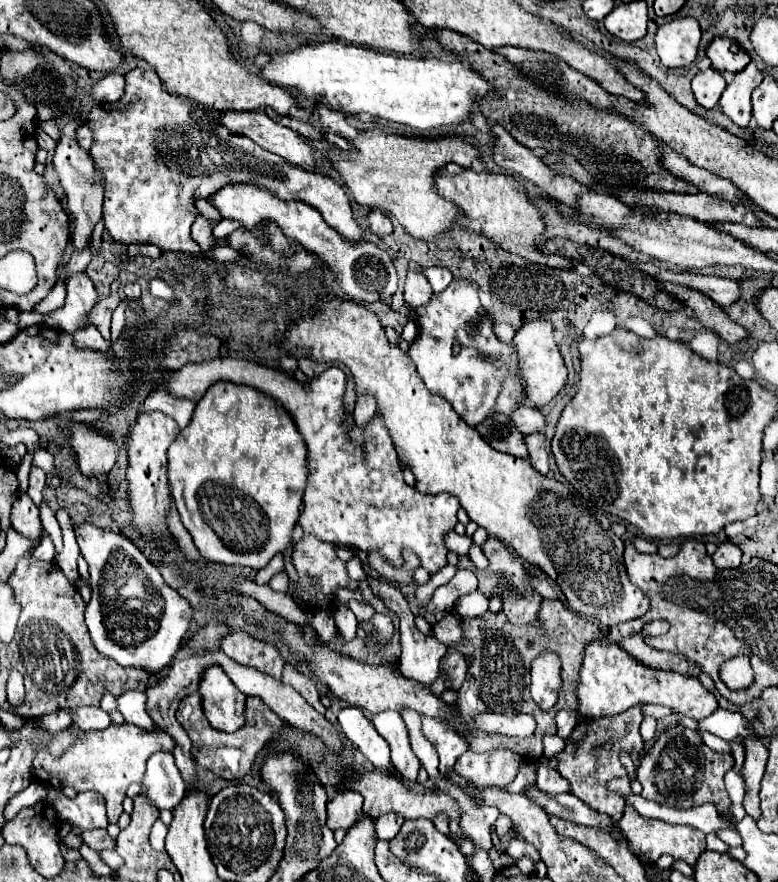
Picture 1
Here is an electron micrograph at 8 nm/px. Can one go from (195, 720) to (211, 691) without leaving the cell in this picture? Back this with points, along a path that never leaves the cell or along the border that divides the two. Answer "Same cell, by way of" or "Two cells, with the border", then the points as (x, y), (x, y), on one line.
Two cells, with the border (198, 693), (202, 699), (202, 708), (204, 714), (206, 715), (207, 723), (210, 723), (212, 728), (227, 733), (237, 732), (246, 723), (247, 697)

